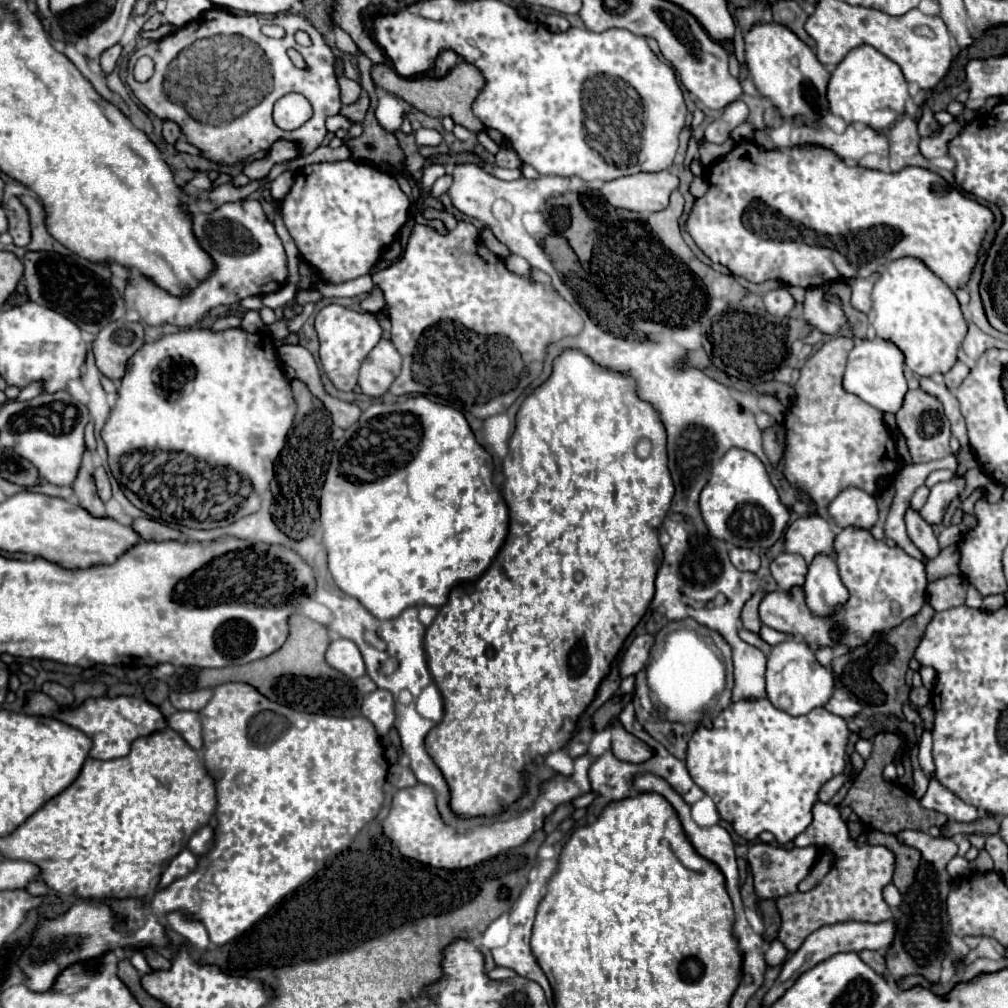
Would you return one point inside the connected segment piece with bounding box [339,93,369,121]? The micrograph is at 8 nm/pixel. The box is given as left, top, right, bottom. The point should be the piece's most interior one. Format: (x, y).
(359, 108)

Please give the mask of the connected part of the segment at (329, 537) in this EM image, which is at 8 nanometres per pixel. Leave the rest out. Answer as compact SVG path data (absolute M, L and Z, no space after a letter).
M409 397L403 403L373 403L363 411L357 423L353 423L349 429L345 429L345 435L335 443L331 465L327 471L327 479L321 489L321 501L319 509L323 511L323 545L327 549L327 559L329 559L329 571L335 581L335 585L355 597L371 615L377 619L393 619L407 607L417 607L417 605L431 605L439 607L443 601L447 601L447 593L451 587L455 587L461 581L469 581L475 577L481 577L495 559L495 553L501 549L507 527L509 527L509 513L507 505L499 493L499 489L491 481L493 477L493 459L491 455L477 443L473 431L469 429L469 423L465 421L463 413L447 407L447 405L437 405L429 401L427 397Z

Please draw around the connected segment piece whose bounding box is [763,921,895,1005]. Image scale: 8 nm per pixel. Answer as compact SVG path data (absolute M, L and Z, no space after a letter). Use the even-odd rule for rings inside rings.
M847 921L847 923L835 923L835 925L825 925L817 931L813 931L805 943L801 945L799 951L793 953L791 959L787 959L781 967L781 973L777 977L777 981L773 983L773 987L767 991L765 999L763 999L763 1005L771 1005L775 1003L783 991L787 991L801 973L805 973L807 969L815 967L817 963L837 955L837 953L847 953L847 951L853 951L853 953L859 953L863 949L889 949L889 945L893 943L893 937L895 937L895 921L883 921L883 923L861 923L861 921Z

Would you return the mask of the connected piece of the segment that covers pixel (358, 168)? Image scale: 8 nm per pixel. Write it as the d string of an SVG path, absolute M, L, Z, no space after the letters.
M335 161L335 163L315 163L303 167L295 175L295 183L289 195L281 203L283 221L305 261L315 265L325 281L345 283L367 275L381 257L381 251L393 241L397 231L403 227L409 215L411 201L399 189L397 181L381 171L379 167L365 165L361 161Z

